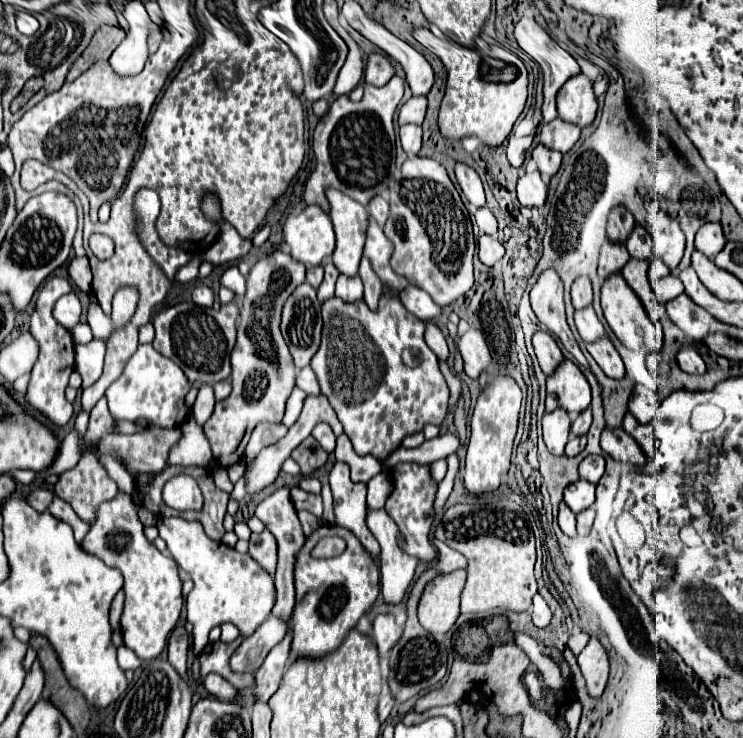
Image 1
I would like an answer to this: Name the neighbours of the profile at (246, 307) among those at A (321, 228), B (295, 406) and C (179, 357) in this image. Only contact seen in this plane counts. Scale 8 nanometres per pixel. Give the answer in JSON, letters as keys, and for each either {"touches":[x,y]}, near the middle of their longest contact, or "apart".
{"A":{"touches":[296,259]},"B":{"touches":[285,408]},"C":{"touches":[235,339]}}

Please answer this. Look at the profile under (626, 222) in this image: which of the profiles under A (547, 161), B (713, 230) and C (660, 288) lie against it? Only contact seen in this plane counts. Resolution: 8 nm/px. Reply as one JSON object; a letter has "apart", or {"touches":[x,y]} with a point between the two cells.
{"A":"apart","B":"apart","C":"apart"}

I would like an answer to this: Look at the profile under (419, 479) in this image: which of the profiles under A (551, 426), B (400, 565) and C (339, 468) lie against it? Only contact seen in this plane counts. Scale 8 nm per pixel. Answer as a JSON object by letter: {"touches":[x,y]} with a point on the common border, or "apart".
{"A":"apart","B":{"touches":[401,535]},"C":"apart"}

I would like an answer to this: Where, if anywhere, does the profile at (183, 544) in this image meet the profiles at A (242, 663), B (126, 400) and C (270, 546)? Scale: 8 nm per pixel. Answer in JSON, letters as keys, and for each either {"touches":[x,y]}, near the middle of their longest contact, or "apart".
{"A":{"touches":[258,625]},"B":"apart","C":{"touches":[259,565]}}

